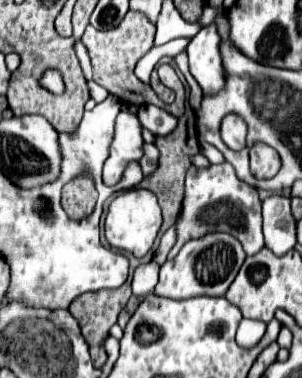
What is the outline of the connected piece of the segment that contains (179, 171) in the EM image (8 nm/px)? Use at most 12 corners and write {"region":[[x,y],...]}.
{"region":[[192,107],[158,137],[160,167],[139,185],[154,191],[163,222],[150,250],[182,209],[190,157],[200,153]]}

